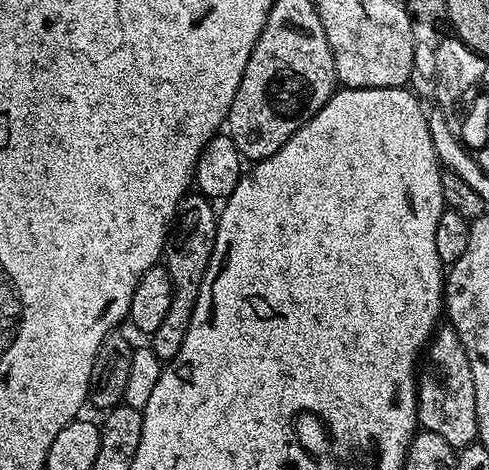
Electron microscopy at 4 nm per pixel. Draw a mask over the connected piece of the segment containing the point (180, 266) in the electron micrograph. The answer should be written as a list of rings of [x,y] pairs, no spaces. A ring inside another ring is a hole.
[[[189,194],[185,196],[182,208],[183,211],[177,215],[169,231],[168,242],[164,245],[162,257],[164,269],[170,274],[172,283],[170,311],[166,313],[162,326],[158,326],[158,330],[150,334],[152,353],[161,362],[173,360],[178,350],[182,350],[182,342],[186,342],[186,330],[190,330],[190,318],[194,318],[194,306],[202,290],[202,282],[208,269],[210,254],[214,250],[214,238],[216,237],[218,212],[213,201],[206,196]]]

